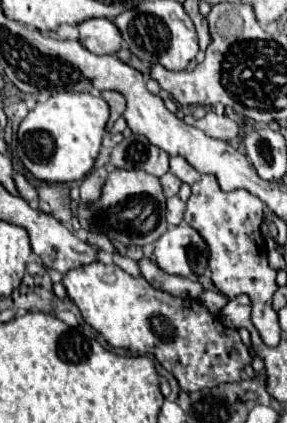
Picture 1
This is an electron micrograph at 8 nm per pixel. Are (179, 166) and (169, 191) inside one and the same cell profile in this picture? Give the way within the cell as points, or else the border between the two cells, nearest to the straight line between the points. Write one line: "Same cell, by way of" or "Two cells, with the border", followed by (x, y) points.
Two cells, with the border (169, 172), (176, 175), (176, 177), (178, 177), (180, 181), (183, 181), (183, 183)

